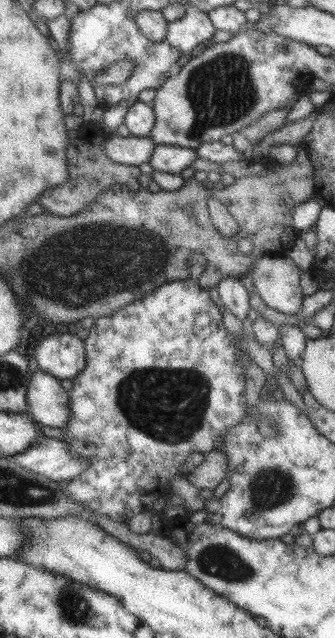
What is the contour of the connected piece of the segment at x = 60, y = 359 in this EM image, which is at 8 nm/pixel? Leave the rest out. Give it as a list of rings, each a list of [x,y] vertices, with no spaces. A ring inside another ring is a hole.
[[[65,331],[42,338],[33,354],[42,371],[60,380],[76,377],[87,364],[84,341]]]

